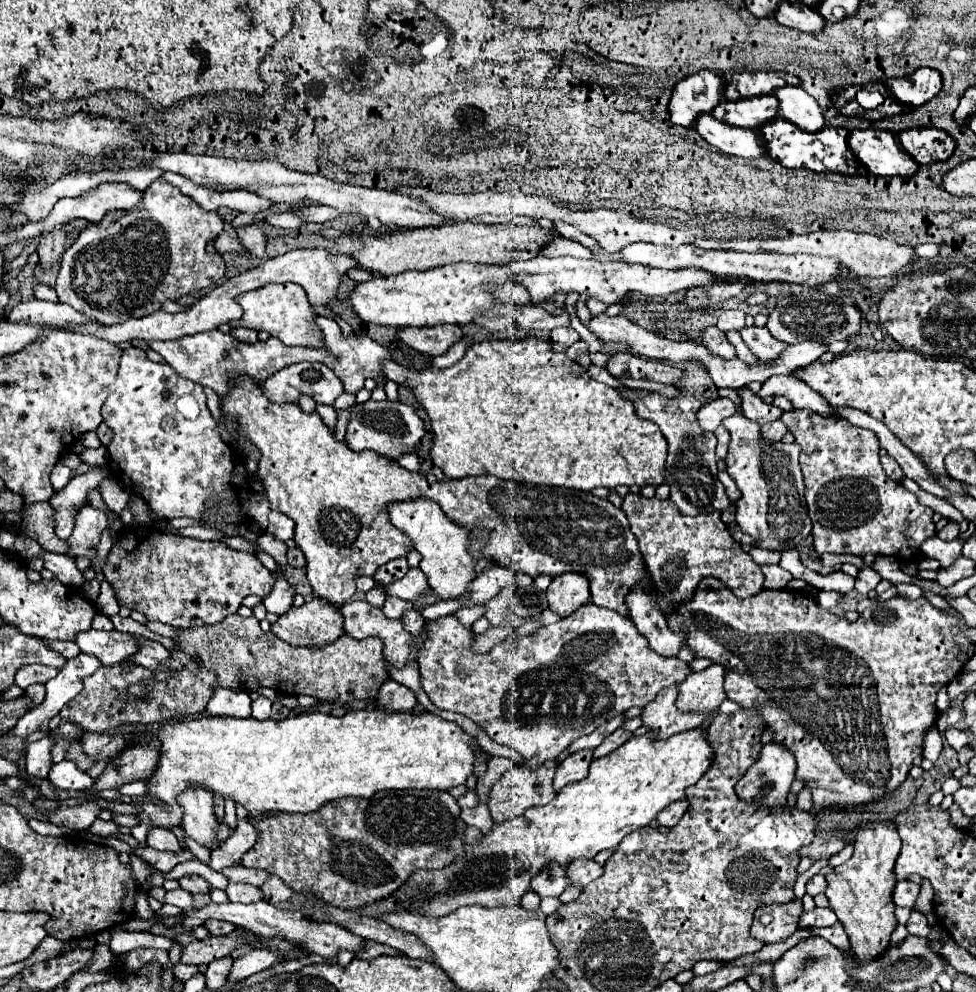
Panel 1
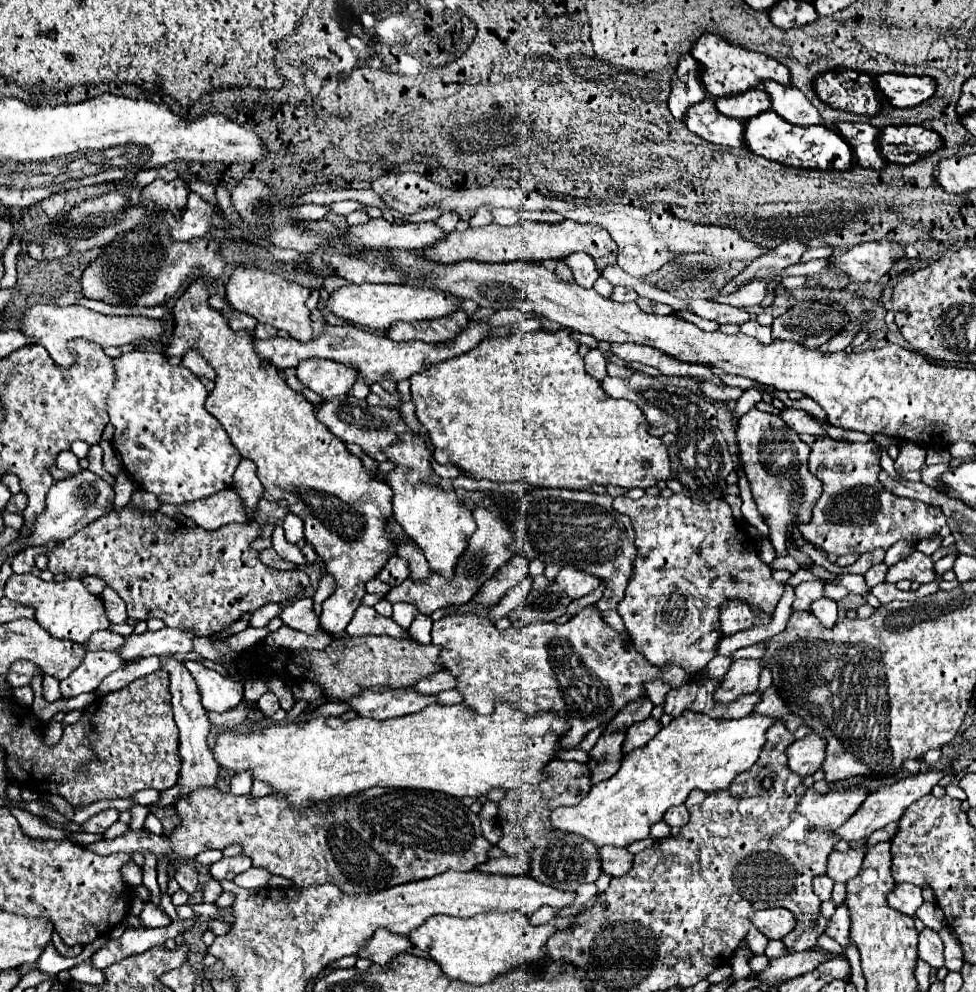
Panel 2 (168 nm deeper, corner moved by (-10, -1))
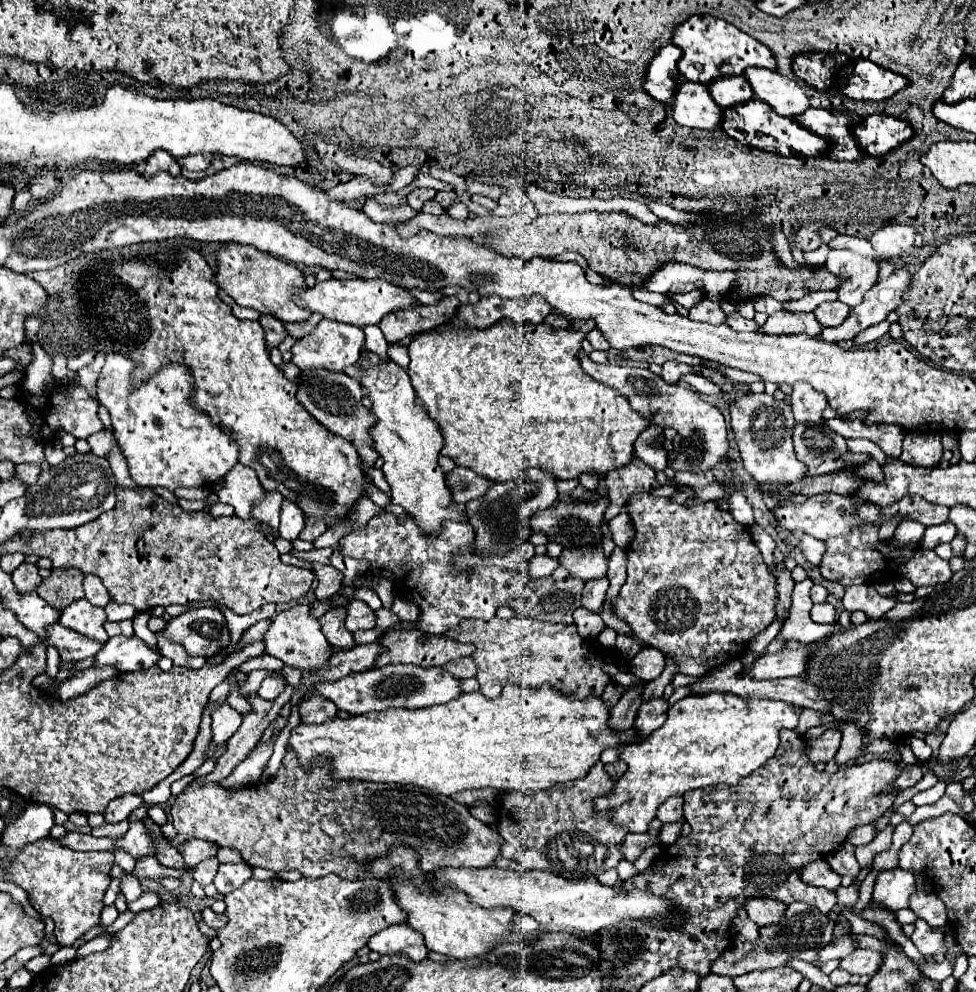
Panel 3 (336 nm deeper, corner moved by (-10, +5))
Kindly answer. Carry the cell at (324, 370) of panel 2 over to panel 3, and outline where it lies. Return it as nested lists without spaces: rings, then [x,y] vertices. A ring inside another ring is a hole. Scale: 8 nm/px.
[[[321,319],[319,325],[303,339],[297,339],[297,343],[293,345],[293,363],[301,369],[329,369],[329,371],[343,371],[349,365],[355,365],[359,355],[359,349],[363,349],[365,345],[365,333],[361,327],[351,327],[345,323],[337,323],[337,321],[329,321],[329,319]]]

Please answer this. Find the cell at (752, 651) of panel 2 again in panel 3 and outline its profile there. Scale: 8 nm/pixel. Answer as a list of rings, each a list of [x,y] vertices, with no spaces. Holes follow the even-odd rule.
[[[805,579],[801,583],[795,585],[795,591],[793,591],[793,605],[791,605],[791,611],[789,611],[789,617],[787,621],[783,623],[783,629],[781,629],[781,637],[785,637],[785,641],[789,639],[797,639],[801,643],[815,643],[815,641],[823,641],[839,631],[843,631],[841,625],[819,625],[819,623],[813,623],[811,617],[809,617],[809,611],[813,607],[811,603],[811,597],[809,597],[809,591],[813,587],[813,581],[811,579]]]

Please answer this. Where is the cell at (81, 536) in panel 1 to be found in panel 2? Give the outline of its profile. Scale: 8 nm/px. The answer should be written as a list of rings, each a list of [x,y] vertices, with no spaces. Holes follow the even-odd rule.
[[[127,505],[127,507],[121,509],[121,511],[109,511],[109,515],[103,515],[101,519],[95,519],[93,523],[89,523],[89,527],[83,527],[81,531],[77,531],[77,535],[73,535],[73,537],[61,541],[59,547],[55,547],[53,551],[49,551],[49,553],[47,553],[47,555],[49,555],[49,571],[55,573],[55,575],[67,571],[69,577],[73,577],[73,579],[81,579],[81,575],[85,575],[85,573],[97,575],[97,577],[101,577],[109,587],[113,587],[113,589],[119,593],[119,597],[121,597],[121,599],[125,601],[125,605],[127,605],[127,615],[129,615],[131,619],[145,619],[145,621],[147,621],[147,619],[161,619],[167,627],[177,627],[177,629],[183,629],[183,631],[193,631],[197,637],[213,637],[217,631],[223,631],[223,629],[231,627],[231,625],[233,625],[237,619],[241,619],[245,613],[255,611],[255,609],[259,609],[261,605],[271,603],[271,601],[275,601],[275,603],[287,603],[287,601],[295,599],[299,593],[303,593],[305,587],[309,587],[309,577],[307,577],[307,573],[303,573],[301,569],[277,571],[277,569],[267,567],[265,563],[261,563],[259,553],[257,553],[255,549],[251,549],[251,539],[259,537],[259,531],[261,531],[261,525],[257,525],[255,521],[249,521],[249,523],[245,523],[245,525],[231,523],[231,525],[225,525],[225,527],[221,527],[221,529],[217,529],[217,531],[205,531],[205,529],[201,529],[201,527],[197,527],[197,525],[195,525],[195,527],[185,527],[185,525],[177,523],[175,519],[169,519],[169,517],[161,515],[159,511],[155,511],[155,513],[141,513],[141,511],[135,511],[131,505]]]

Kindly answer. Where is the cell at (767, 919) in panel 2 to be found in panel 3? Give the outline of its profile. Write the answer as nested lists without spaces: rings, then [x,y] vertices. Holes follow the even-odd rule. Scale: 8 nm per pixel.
[[[757,897],[757,899],[745,899],[745,909],[749,913],[749,919],[759,927],[763,927],[777,923],[781,919],[781,915],[785,913],[785,903],[769,897]]]

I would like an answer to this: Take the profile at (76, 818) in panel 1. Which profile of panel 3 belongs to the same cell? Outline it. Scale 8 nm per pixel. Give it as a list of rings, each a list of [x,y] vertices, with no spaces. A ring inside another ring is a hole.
[[[121,795],[117,799],[113,799],[105,811],[105,821],[107,823],[119,823],[125,821],[129,817],[131,811],[135,811],[137,807],[143,805],[143,797],[141,795]]]

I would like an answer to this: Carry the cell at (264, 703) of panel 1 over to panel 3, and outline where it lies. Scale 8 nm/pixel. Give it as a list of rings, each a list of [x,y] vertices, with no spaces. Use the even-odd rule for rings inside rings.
[[[271,671],[271,673],[263,679],[257,695],[259,695],[261,699],[267,699],[267,701],[269,701],[269,699],[275,699],[285,687],[287,687],[287,681],[285,681],[283,673],[281,673],[281,671]]]

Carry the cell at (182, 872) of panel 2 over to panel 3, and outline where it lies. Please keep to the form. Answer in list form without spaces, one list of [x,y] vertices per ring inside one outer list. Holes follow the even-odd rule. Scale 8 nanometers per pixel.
[[[149,817],[145,819],[145,823],[149,825],[149,833],[153,833],[153,837],[157,837],[157,861],[159,861],[161,865],[165,865],[165,867],[183,867],[185,863],[183,863],[181,853],[169,845],[169,841],[167,841],[167,839],[163,837],[163,833],[159,831],[161,827],[155,825]]]

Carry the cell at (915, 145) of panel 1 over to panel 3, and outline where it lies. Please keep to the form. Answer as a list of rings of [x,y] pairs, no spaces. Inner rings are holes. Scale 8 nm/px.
[[[869,115],[861,119],[861,125],[853,129],[857,133],[857,141],[861,141],[861,149],[865,149],[871,157],[881,157],[907,141],[913,135],[911,125],[891,115]]]

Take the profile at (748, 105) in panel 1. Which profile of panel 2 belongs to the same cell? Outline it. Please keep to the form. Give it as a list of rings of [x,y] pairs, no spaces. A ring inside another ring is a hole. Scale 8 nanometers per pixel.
[[[749,89],[733,97],[719,97],[715,99],[715,105],[723,115],[741,121],[749,121],[751,117],[757,117],[759,113],[771,109],[769,95],[765,95],[765,91],[761,89]]]

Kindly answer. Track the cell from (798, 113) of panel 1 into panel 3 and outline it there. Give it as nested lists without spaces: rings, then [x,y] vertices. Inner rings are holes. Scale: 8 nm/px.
[[[749,67],[743,75],[749,81],[755,97],[771,105],[773,111],[783,117],[801,115],[809,107],[805,91],[795,81],[779,75],[777,71]]]

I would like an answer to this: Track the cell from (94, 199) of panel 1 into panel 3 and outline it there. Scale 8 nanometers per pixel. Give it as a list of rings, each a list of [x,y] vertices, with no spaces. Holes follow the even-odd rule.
[[[189,155],[179,159],[181,165],[185,165],[189,171],[207,171],[211,167],[211,161],[205,155]]]

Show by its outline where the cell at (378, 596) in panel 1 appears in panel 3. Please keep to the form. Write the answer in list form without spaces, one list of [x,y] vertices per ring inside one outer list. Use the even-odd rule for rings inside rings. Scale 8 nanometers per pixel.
[[[385,607],[377,609],[377,611],[375,611],[375,617],[377,617],[375,629],[379,629],[379,631],[387,631],[387,629],[391,629],[391,627],[395,627],[395,625],[401,623],[399,617],[397,617],[391,609],[385,609]]]

